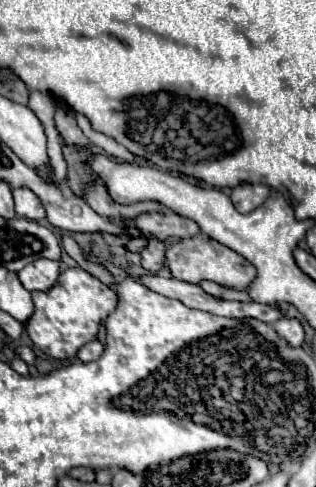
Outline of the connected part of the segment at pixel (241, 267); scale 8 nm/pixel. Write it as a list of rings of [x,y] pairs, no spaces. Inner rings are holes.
[[[199,234],[189,240],[179,240],[167,248],[167,266],[171,268],[171,274],[177,280],[199,284],[203,280],[213,280],[223,288],[231,290],[247,290],[255,278],[257,270],[251,262],[247,262],[243,256],[233,252],[231,248],[219,244],[217,240],[209,238],[207,234]]]

